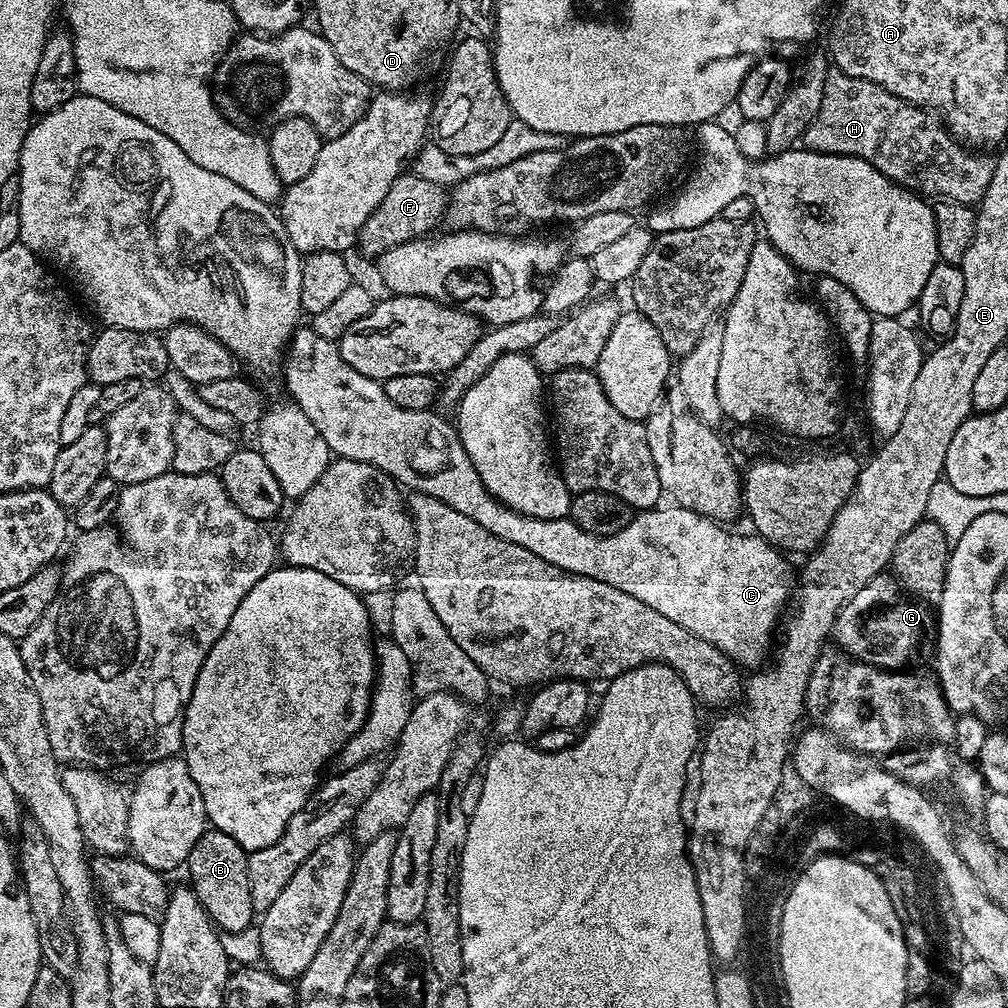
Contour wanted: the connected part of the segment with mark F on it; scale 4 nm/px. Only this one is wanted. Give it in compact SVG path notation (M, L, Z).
M402 174L386 190L382 202L366 218L358 237L358 249L364 256L378 258L383 252L389 252L394 246L405 244L408 240L423 237L427 228L432 227L436 219L446 212L446 196L441 185L426 182L426 178L418 178L411 174Z

